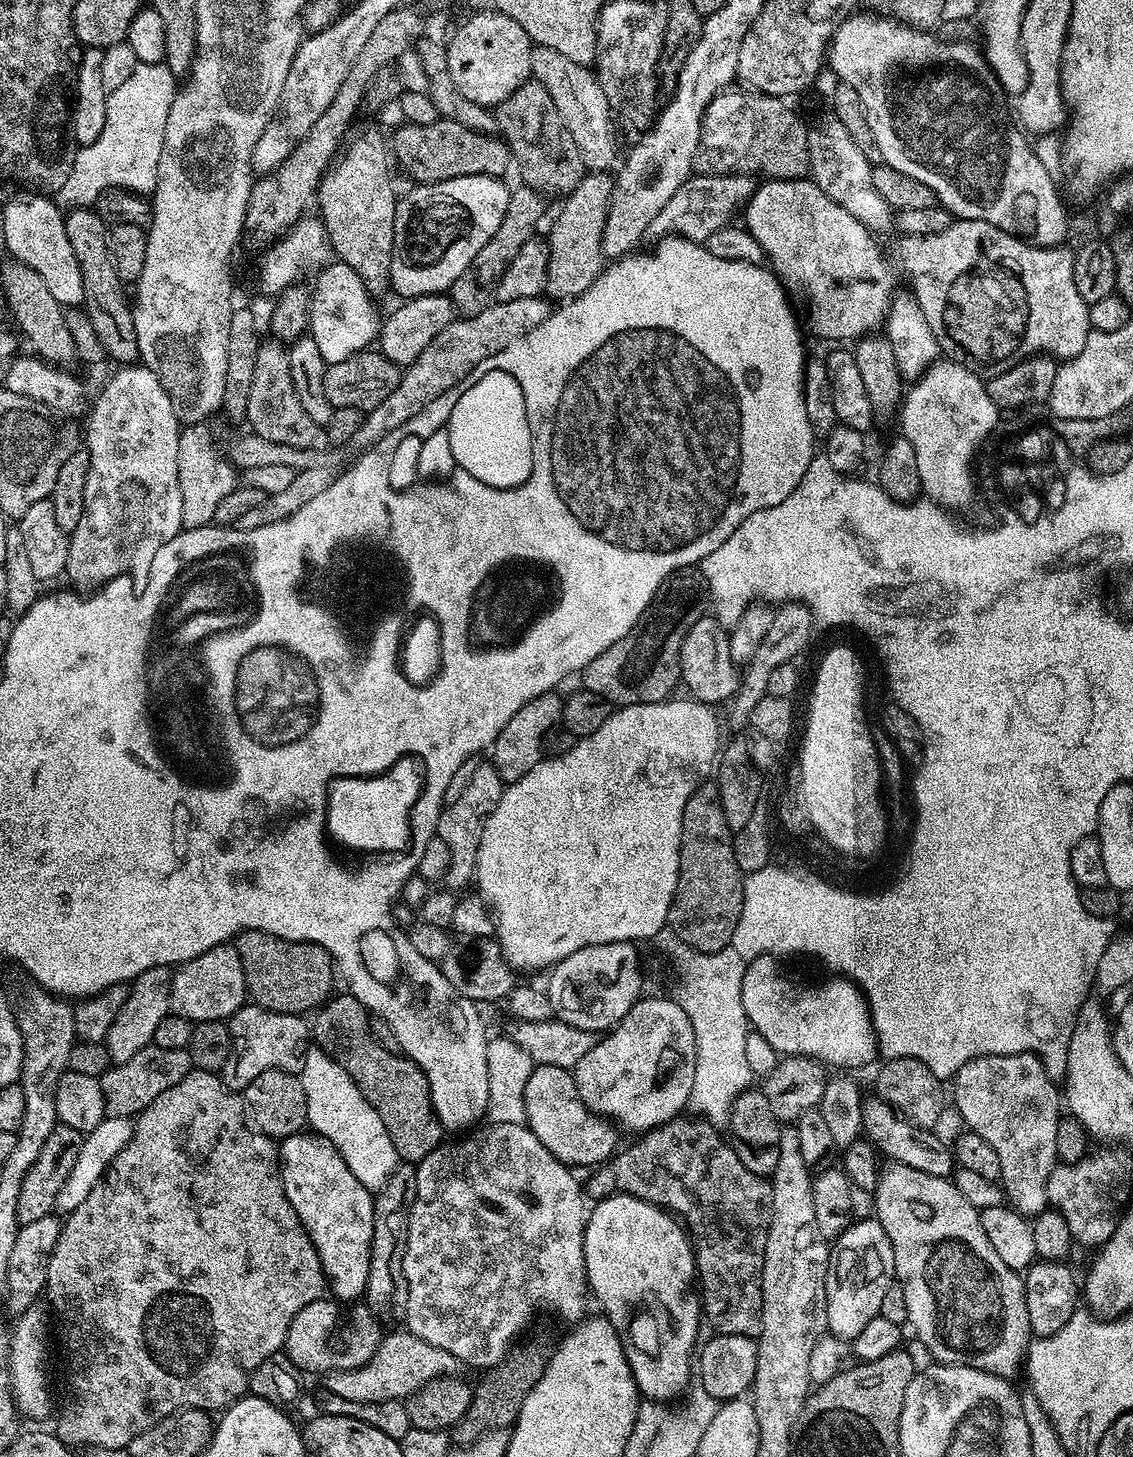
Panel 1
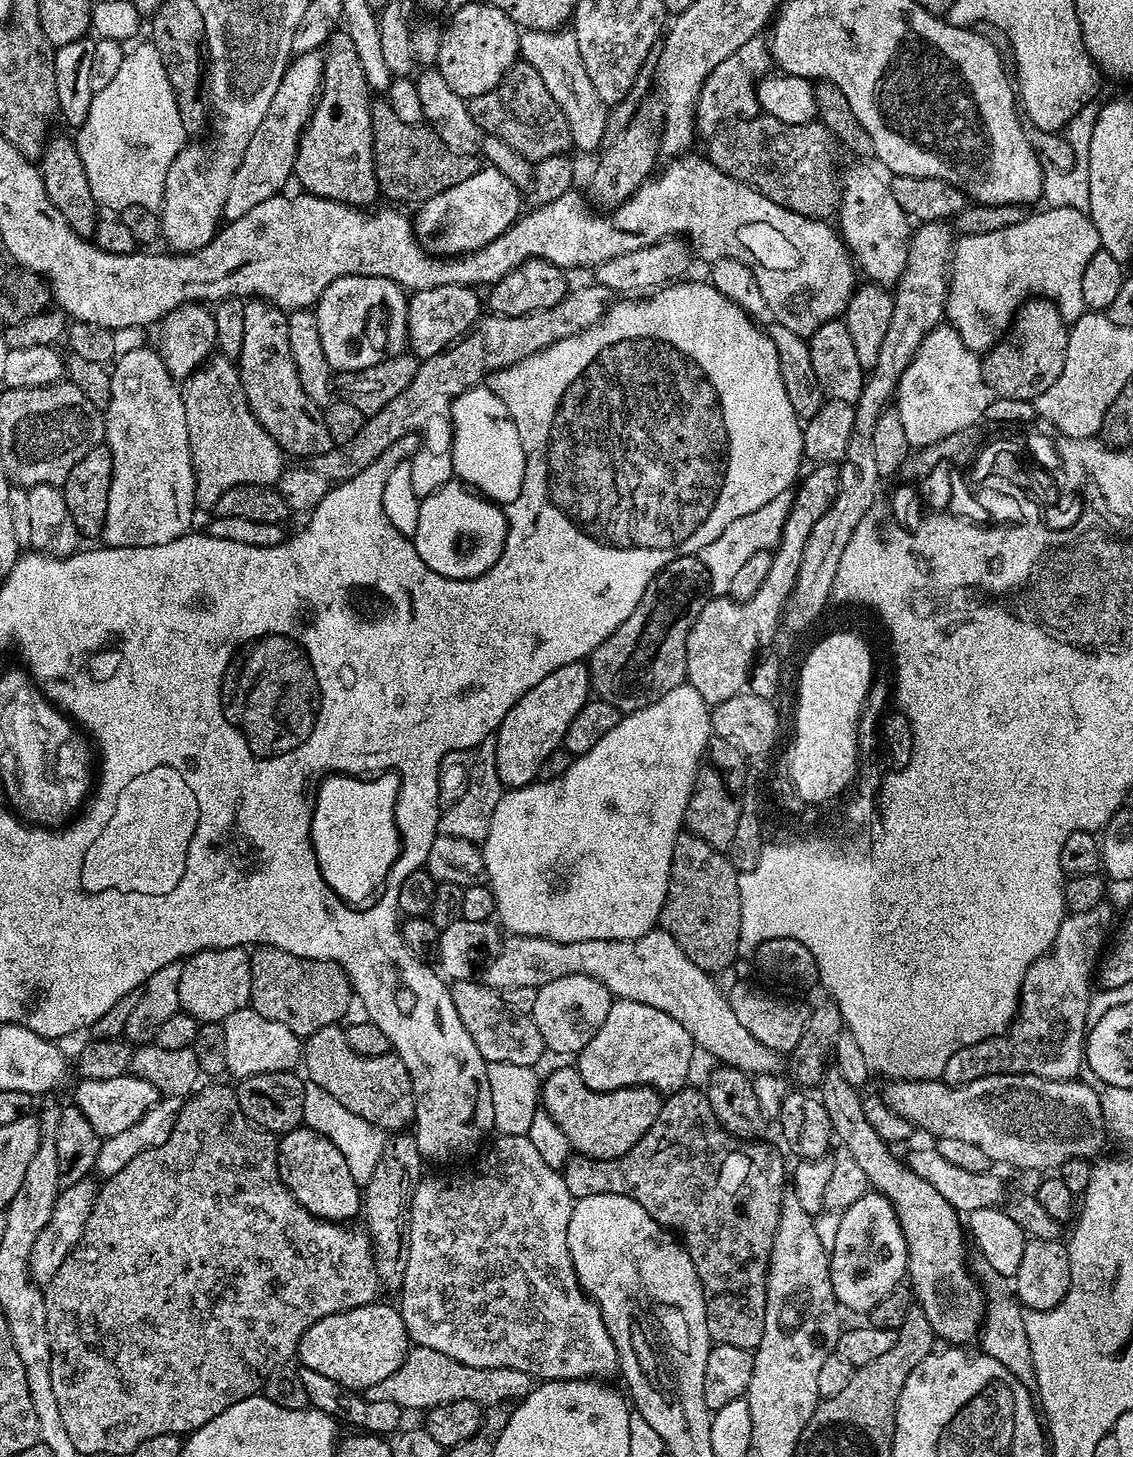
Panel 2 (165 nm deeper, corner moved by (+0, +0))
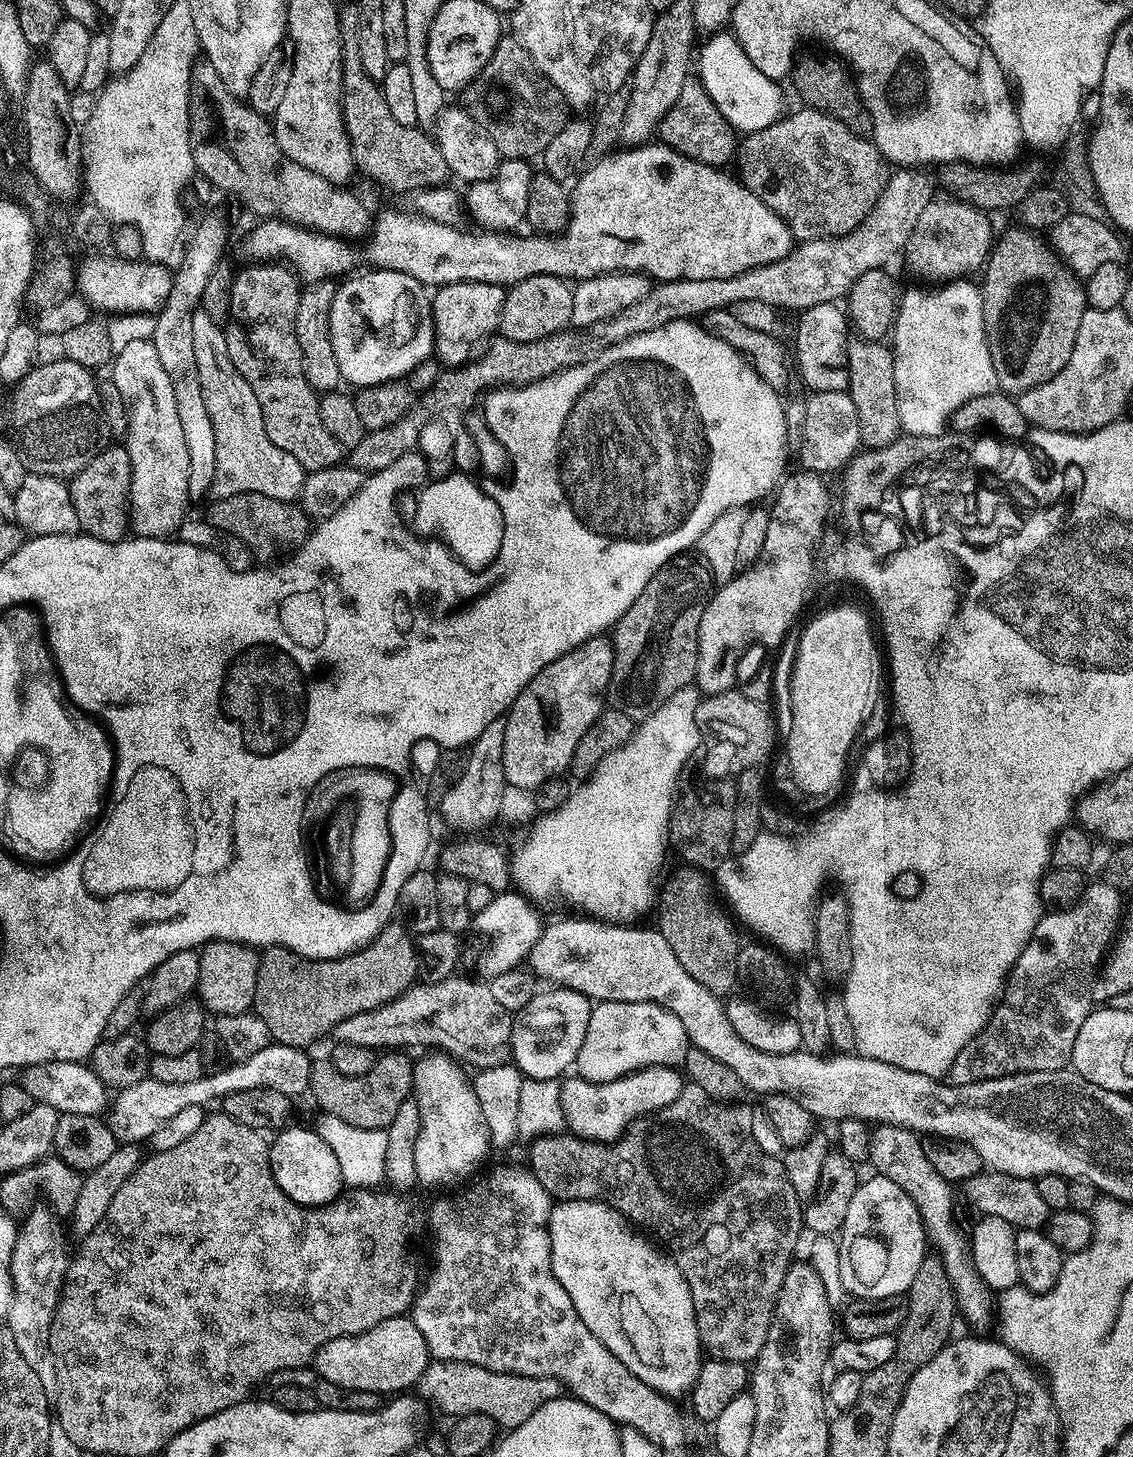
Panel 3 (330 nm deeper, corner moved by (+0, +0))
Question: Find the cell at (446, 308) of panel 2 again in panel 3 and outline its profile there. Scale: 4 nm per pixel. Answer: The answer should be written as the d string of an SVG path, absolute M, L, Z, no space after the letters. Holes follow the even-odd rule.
M486 282L441 284L432 301L432 325L436 330L435 355L449 369L459 368L471 361L500 331L505 289Z

